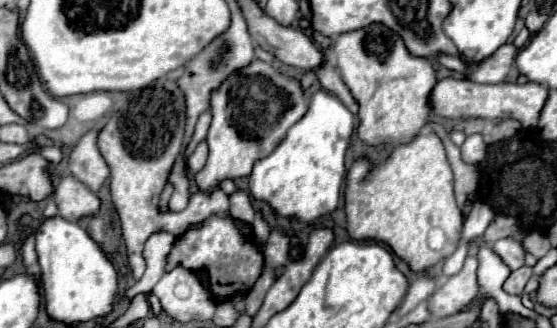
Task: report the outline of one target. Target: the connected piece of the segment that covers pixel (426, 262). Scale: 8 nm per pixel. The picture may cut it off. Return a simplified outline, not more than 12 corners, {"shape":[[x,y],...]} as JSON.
{"shape":[[435,132],[347,176],[353,240],[423,272],[463,214]]}

